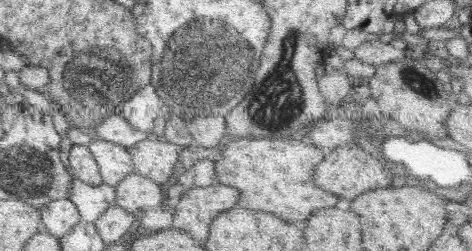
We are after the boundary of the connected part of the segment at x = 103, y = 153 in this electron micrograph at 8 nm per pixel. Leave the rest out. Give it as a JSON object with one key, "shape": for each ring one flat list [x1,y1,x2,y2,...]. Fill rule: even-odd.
{"shape":[[97,137,87,147,98,164,104,184,115,187,134,173,129,149]]}

